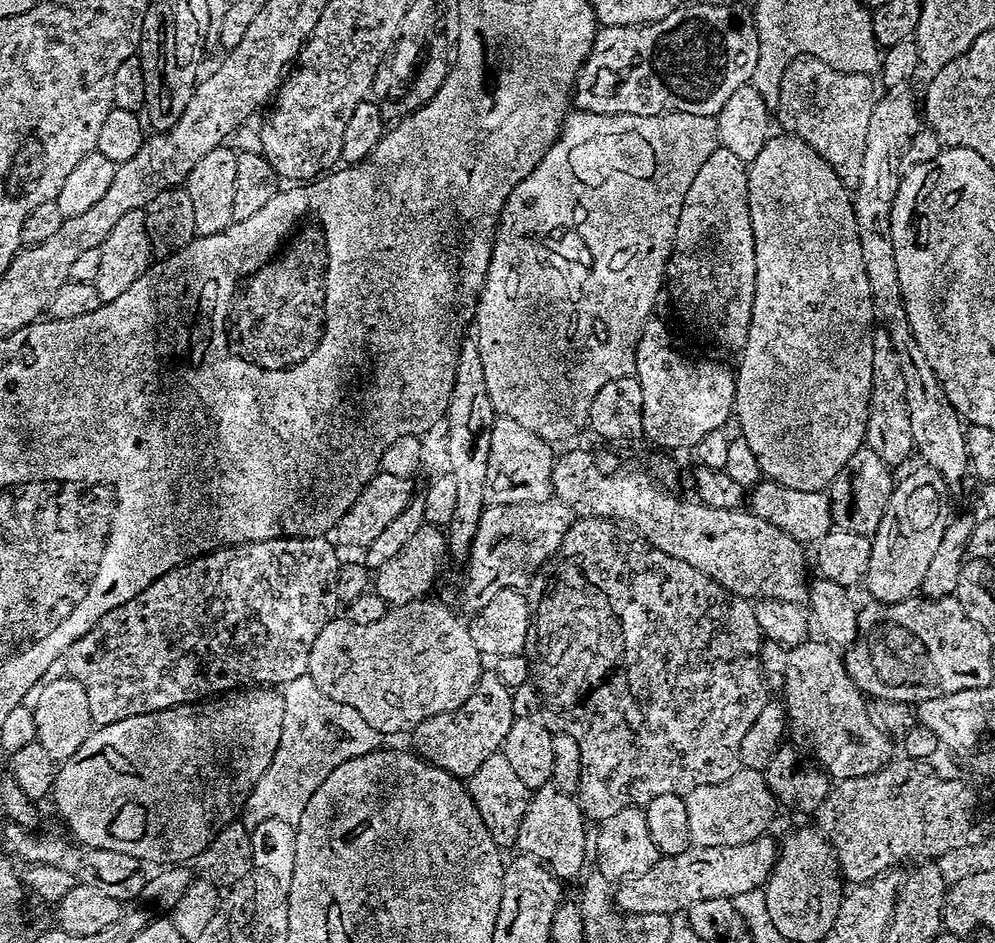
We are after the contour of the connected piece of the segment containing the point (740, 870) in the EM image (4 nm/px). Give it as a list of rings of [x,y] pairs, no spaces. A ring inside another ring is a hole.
[[[761,834],[741,844],[700,842],[697,848],[684,848],[673,856],[661,855],[650,870],[619,881],[620,889],[614,892],[614,898],[616,896],[620,902],[619,911],[629,912],[633,917],[638,914],[684,914],[694,902],[706,898],[741,898],[755,888],[763,889],[775,871],[778,859],[778,842],[776,846],[775,838],[768,835]]]

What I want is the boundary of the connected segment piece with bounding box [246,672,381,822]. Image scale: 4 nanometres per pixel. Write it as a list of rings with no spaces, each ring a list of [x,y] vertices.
[[[309,672],[306,675],[300,675],[291,682],[291,691],[296,691],[296,704],[300,707],[297,712],[296,709],[294,712],[296,733],[293,736],[291,733],[290,739],[276,753],[270,766],[264,771],[262,778],[246,798],[246,808],[249,808],[257,816],[257,821],[262,822],[271,816],[287,813],[289,811],[287,808],[296,808],[299,804],[307,805],[318,790],[318,786],[322,786],[322,782],[326,782],[326,778],[330,778],[330,774],[334,770],[338,770],[338,766],[342,766],[342,762],[346,762],[350,758],[358,758],[367,752],[377,751],[381,747],[380,732],[364,717],[363,710],[355,708],[352,705],[355,703],[351,699],[341,698],[339,695],[336,695],[337,697],[331,696],[315,680],[314,676],[313,673]]]

